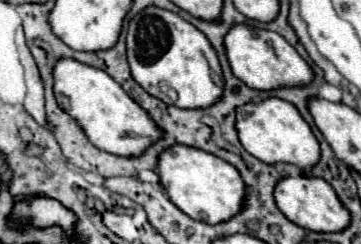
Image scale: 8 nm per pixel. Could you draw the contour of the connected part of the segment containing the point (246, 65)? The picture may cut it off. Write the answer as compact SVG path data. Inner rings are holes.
M238 24L226 34L224 46L234 76L238 76L250 88L276 90L286 86L310 84L310 80L314 80L314 72L308 66L308 62L276 32Z

